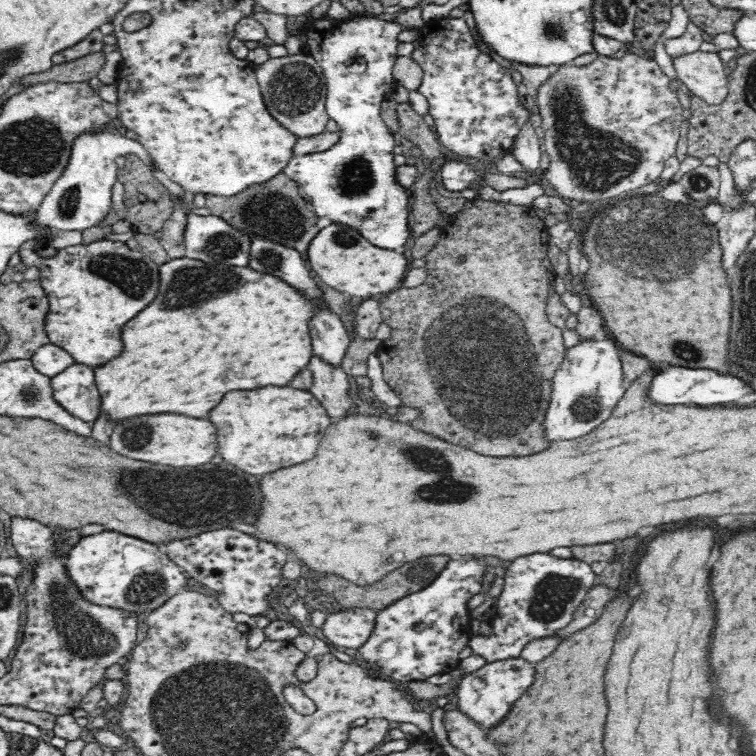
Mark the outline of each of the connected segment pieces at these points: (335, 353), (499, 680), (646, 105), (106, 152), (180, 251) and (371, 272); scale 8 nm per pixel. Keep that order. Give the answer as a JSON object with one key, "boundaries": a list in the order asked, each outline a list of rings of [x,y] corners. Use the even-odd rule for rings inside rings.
{"boundaries":[[[[331,312],[318,315],[312,322],[313,354],[324,363],[342,369],[350,346],[350,334],[342,320]]],[[[522,658],[506,660],[505,663],[485,664],[484,668],[480,668],[474,674],[462,677],[456,690],[457,710],[462,712],[462,715],[466,716],[472,724],[475,724],[478,730],[488,734],[492,732],[492,728],[504,722],[514,702],[528,690],[532,682],[534,682],[534,668]]],[[[626,49],[619,56],[609,57],[598,55],[595,60],[585,66],[576,66],[573,60],[560,64],[558,70],[550,74],[540,86],[534,91],[536,102],[539,107],[537,122],[543,128],[545,137],[542,139],[546,147],[546,154],[549,156],[549,168],[545,171],[546,180],[552,184],[554,190],[564,199],[573,199],[585,203],[605,200],[610,198],[625,197],[632,190],[650,184],[657,180],[664,169],[664,162],[674,156],[676,144],[680,138],[680,125],[682,118],[682,104],[677,94],[670,88],[670,78],[660,69],[654,58],[635,55]]],[[[112,122],[108,130],[96,134],[82,134],[80,138],[76,138],[66,172],[54,184],[53,190],[50,190],[50,194],[40,205],[38,214],[29,223],[33,228],[46,226],[81,233],[94,226],[104,226],[106,218],[111,215],[114,186],[118,182],[115,159],[127,154],[137,155],[144,163],[151,160],[149,152],[139,141],[122,136]]],[[[168,189],[171,196],[173,212],[164,221],[162,238],[160,243],[167,250],[168,256],[172,259],[179,259],[185,256],[185,234],[186,227],[189,221],[189,216],[192,215],[192,208],[186,202],[183,194],[180,192],[172,192]]],[[[331,223],[312,240],[309,264],[332,288],[362,299],[374,299],[398,290],[407,276],[408,258],[402,252],[380,248],[366,241],[353,228]]]]}

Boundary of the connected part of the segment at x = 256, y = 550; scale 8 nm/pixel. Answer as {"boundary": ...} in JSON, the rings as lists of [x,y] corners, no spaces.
{"boundary":[[[225,528],[202,533],[193,539],[170,544],[166,553],[196,580],[220,593],[221,604],[228,612],[260,615],[267,607],[269,594],[280,578],[280,564],[286,554],[276,544],[255,536],[251,530]]]}

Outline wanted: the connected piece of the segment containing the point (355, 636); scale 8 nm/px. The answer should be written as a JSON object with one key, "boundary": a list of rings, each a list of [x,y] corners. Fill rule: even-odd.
{"boundary":[[[358,606],[327,617],[321,626],[331,644],[345,649],[360,649],[377,628],[380,611]]]}

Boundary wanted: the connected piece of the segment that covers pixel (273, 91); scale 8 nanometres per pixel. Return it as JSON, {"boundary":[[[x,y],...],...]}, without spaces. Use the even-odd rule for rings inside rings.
{"boundary":[[[309,53],[270,57],[266,62],[255,67],[266,106],[286,128],[299,137],[310,137],[327,131],[327,122],[331,119],[325,109],[327,86],[321,66]]]}

